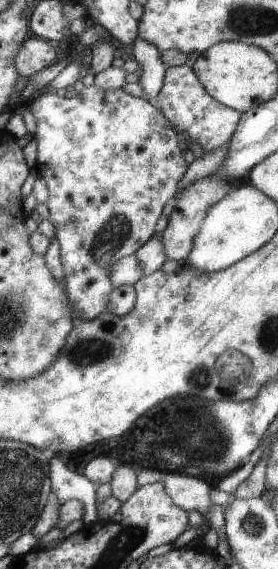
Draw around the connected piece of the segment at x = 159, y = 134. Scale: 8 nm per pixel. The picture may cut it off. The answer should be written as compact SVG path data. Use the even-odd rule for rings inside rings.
M92 84L88 87L85 86L77 95L71 98L64 98L56 93L41 91L25 103L24 106L32 113L36 123L34 132L32 133L37 151L36 164L34 167L35 171L37 171L41 175L40 177L43 178L43 181L45 181L48 191L48 197L44 203L49 211L48 220L51 221L55 227L54 237L60 247L60 260L64 273L63 287L66 289L71 307L78 312L79 317L76 322L86 322L92 320L94 317L100 316L100 313L107 312L105 309L105 307L107 307L107 301L109 301L107 296L113 289L110 281L112 263L119 260L120 257L133 254L151 239L153 229L155 229L155 221L159 219L163 205L165 205L171 197L177 195L176 191L186 172L185 167L187 167L187 163L183 161L181 151L179 151L179 147L177 147L179 143L177 143L175 128L169 125L169 122L164 118L164 114L157 109L153 101L133 97L125 93L122 87L104 90Z

